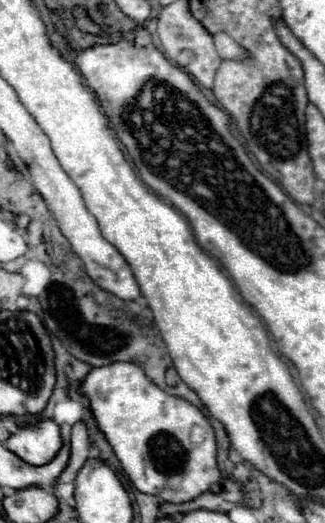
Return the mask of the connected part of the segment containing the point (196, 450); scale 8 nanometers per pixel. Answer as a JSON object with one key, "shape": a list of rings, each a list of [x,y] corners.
{"shape":[[[116,362],[104,368],[92,368],[92,372],[82,382],[82,392],[90,400],[98,428],[106,434],[124,472],[130,476],[132,484],[140,492],[162,496],[162,500],[166,502],[180,504],[194,500],[196,496],[210,490],[210,486],[220,480],[220,470],[216,466],[214,430],[208,418],[190,402],[160,390],[154,382],[146,378],[140,366],[132,362]]]}

